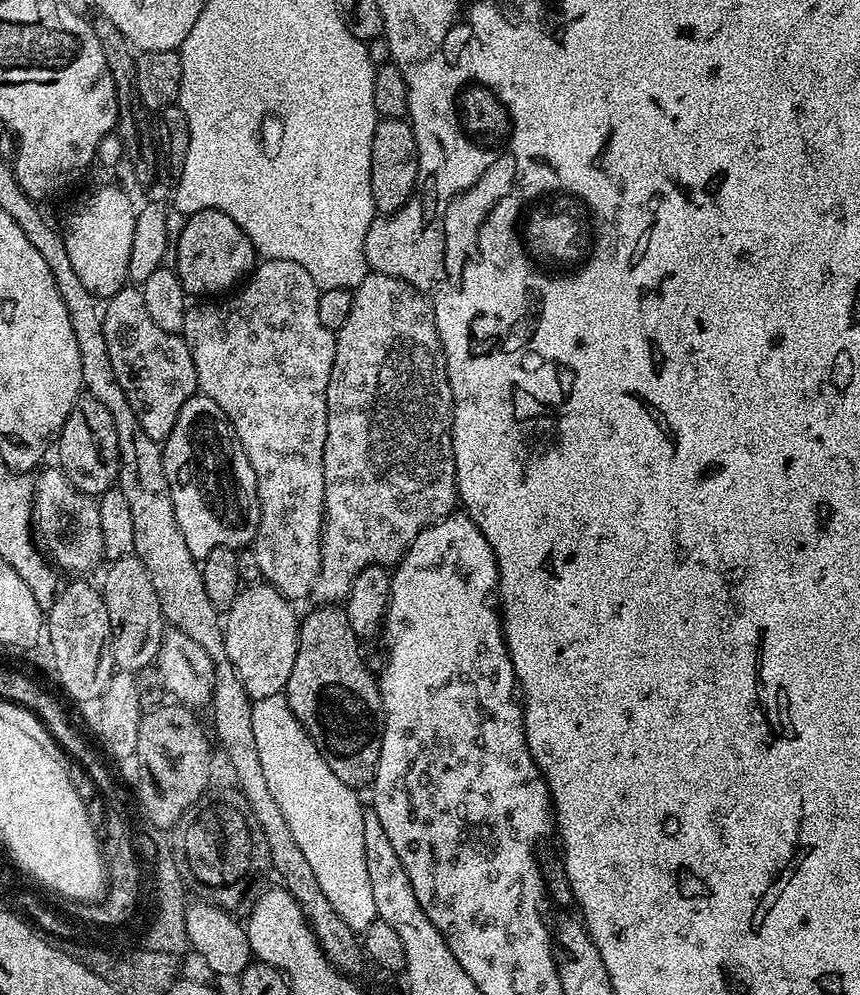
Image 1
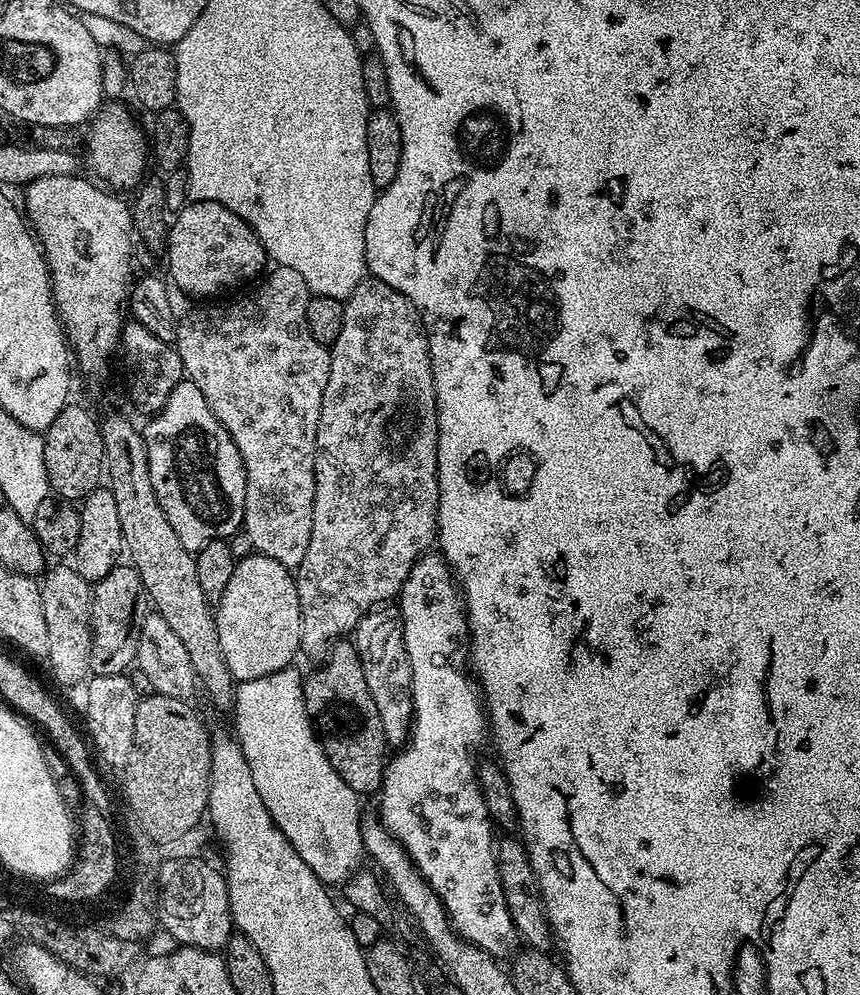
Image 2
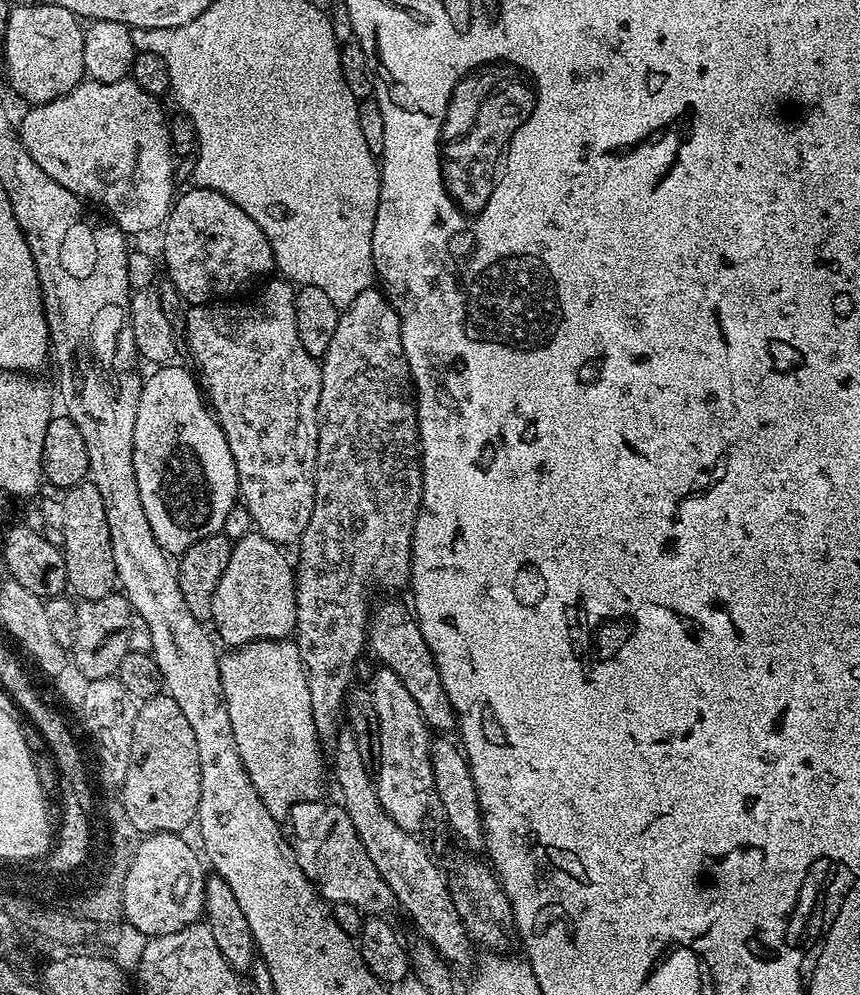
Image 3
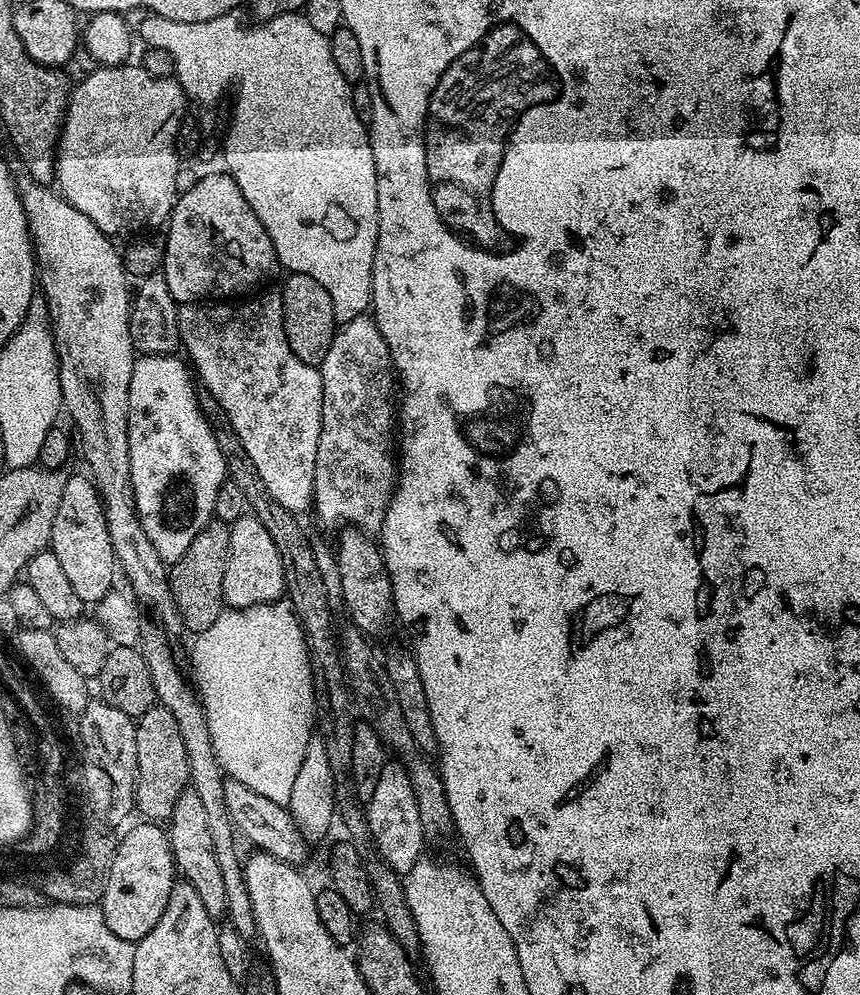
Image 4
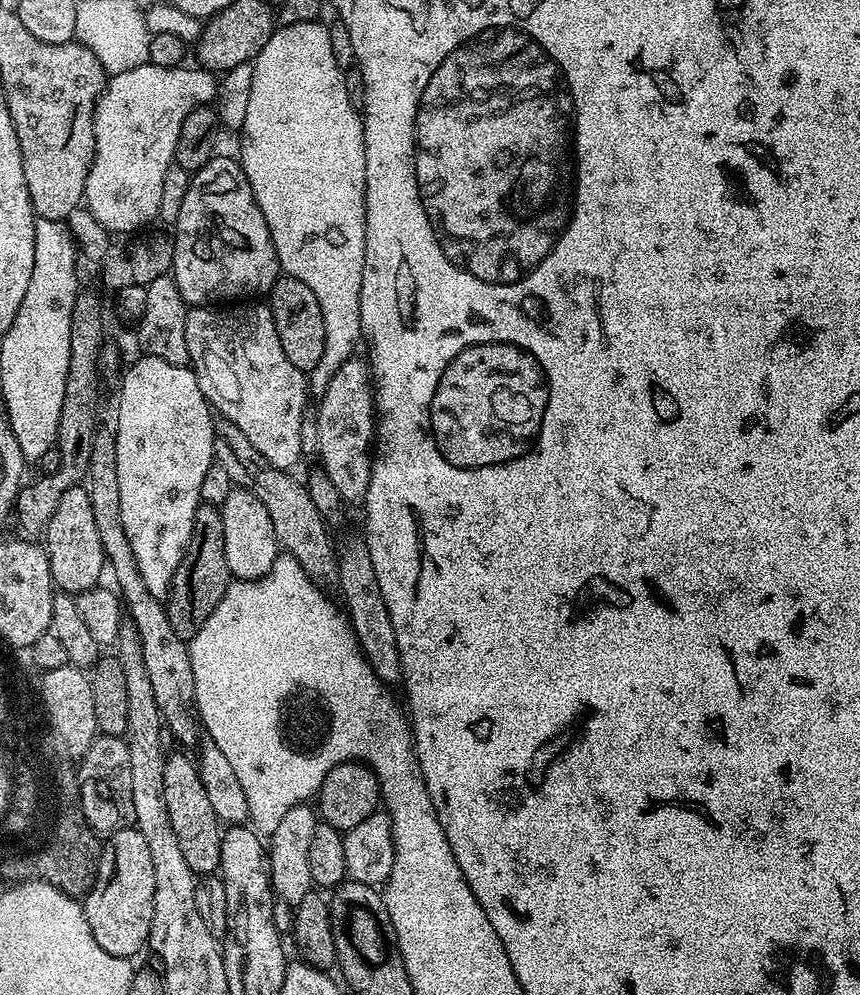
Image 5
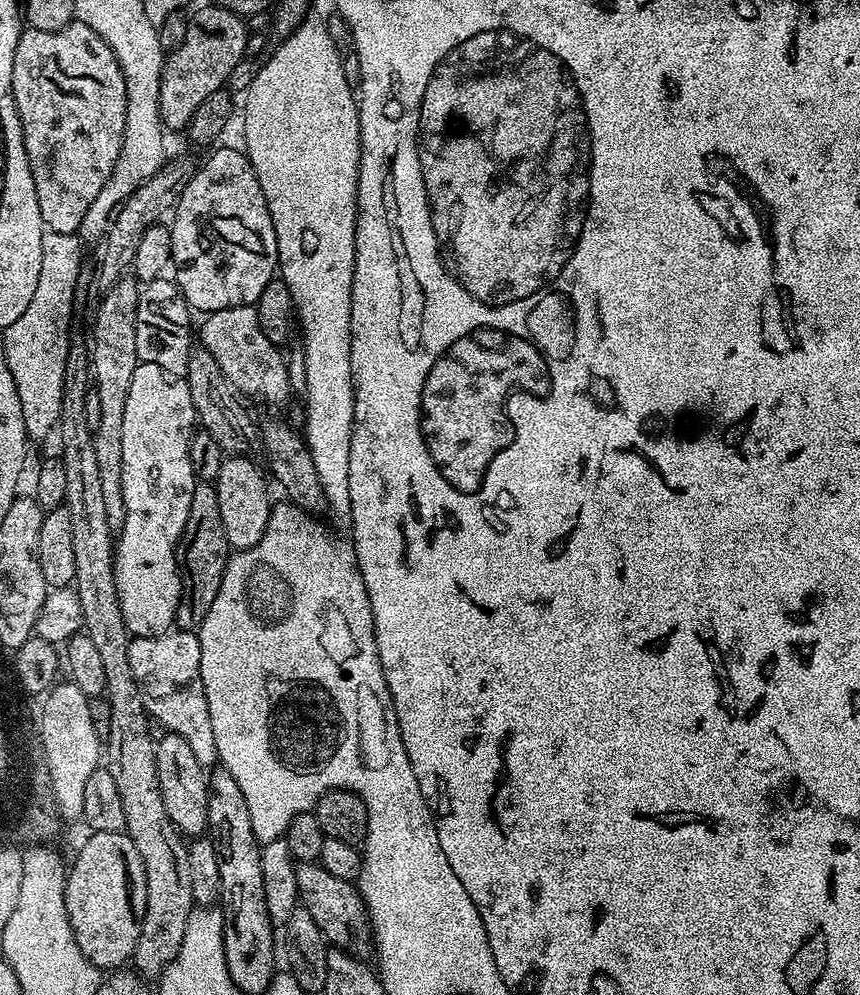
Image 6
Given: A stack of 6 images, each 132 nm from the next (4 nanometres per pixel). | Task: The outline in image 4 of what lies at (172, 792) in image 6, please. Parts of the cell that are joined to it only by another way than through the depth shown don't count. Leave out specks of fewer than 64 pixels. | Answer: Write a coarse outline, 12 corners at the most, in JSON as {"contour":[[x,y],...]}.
{"contour":[[174,802],[168,841],[177,873],[213,918],[227,913],[205,807]]}

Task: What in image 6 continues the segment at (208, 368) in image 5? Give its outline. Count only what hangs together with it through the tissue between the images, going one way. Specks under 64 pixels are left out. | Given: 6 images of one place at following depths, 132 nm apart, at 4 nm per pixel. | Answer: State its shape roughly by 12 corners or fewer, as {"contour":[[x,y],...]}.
{"contour":[[252,306],[207,313],[199,343],[237,393],[288,400]]}

